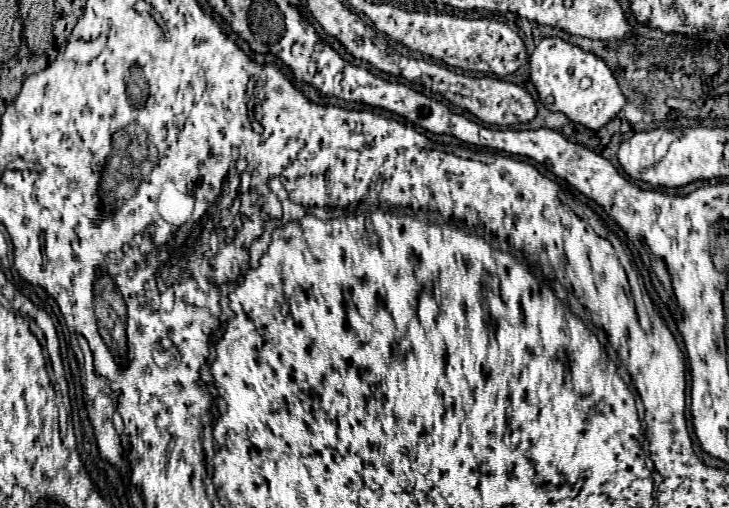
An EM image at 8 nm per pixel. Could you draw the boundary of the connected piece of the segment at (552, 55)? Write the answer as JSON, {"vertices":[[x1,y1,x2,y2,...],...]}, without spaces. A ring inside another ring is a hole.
{"vertices":[[544,38,530,56,530,78,536,86,540,102,552,110,566,114,572,122,590,130,600,130,608,124,626,104,624,94,618,88,610,68,592,52,584,52,578,46,564,42,562,38],[582,78,590,78,590,86,582,88]]}

